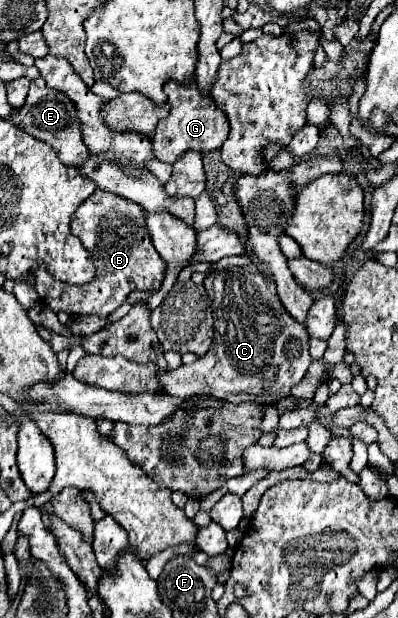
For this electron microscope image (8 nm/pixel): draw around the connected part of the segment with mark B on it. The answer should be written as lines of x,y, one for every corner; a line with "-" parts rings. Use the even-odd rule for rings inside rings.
96,190
74,214
70,222
72,234
76,234
82,246
92,254
96,266
96,278
84,286
64,286
64,282
54,280
46,266
34,266
30,272
34,276
34,288
52,312
66,312
68,316
110,316
134,290
156,292
164,280
164,260
152,246
148,230
144,226
144,210
132,200
112,196
104,190

